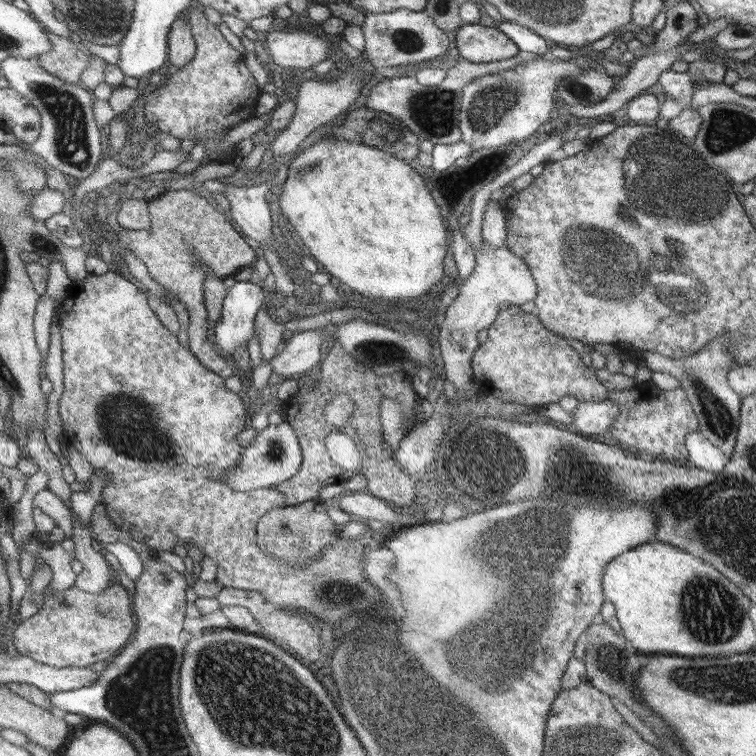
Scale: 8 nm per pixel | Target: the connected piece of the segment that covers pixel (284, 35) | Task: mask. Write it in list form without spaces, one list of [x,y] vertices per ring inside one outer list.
[[[271,29],[267,35],[267,52],[273,62],[289,71],[309,69],[329,56],[330,39],[314,32],[276,31]]]

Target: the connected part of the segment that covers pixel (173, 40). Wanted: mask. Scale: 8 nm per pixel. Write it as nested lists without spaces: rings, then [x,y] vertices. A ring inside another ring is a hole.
[[[183,18],[172,22],[168,32],[168,47],[168,59],[173,66],[181,68],[195,56],[195,38],[190,24]]]

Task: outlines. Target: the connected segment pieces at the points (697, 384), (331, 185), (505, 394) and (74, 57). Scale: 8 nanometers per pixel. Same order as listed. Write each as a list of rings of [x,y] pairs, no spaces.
[[[723,335],[716,336],[707,345],[687,358],[667,358],[661,354],[648,352],[635,362],[652,372],[666,372],[679,382],[679,388],[687,395],[692,410],[695,411],[697,429],[701,436],[716,446],[728,460],[733,452],[736,441],[737,428],[739,428],[740,398],[727,382],[727,373],[732,368],[730,353],[730,340]]]
[[[328,138],[300,151],[291,161],[283,181],[279,195],[281,214],[297,232],[309,256],[357,295],[409,300],[423,297],[443,278],[443,256],[447,250],[444,220],[423,178],[403,164],[403,160],[359,140]]]
[[[509,305],[506,310],[501,310],[497,317],[495,317],[495,321],[491,326],[487,329],[487,340],[485,342],[479,343],[477,348],[473,351],[473,356],[471,358],[471,373],[473,379],[473,386],[477,390],[478,399],[487,394],[492,394],[496,396],[499,400],[503,400],[506,402],[513,402],[518,404],[523,404],[524,406],[531,407],[533,405],[537,406],[537,404],[549,404],[552,402],[556,402],[562,396],[573,396],[576,398],[578,402],[601,402],[606,399],[608,396],[608,391],[601,385],[601,381],[595,377],[594,369],[592,367],[587,367],[583,362],[580,360],[580,356],[573,350],[567,343],[565,343],[565,339],[561,338],[557,335],[554,335],[551,331],[547,330],[543,324],[540,323],[540,320],[536,318],[534,312],[529,314],[525,314],[519,310],[518,306]]]
[[[45,31],[44,35],[48,38],[50,49],[35,57],[35,63],[61,82],[77,84],[79,74],[88,65],[92,55],[76,49],[73,39],[61,38],[49,31]]]

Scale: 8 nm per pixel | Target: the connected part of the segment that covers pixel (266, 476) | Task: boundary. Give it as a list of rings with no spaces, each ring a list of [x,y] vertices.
[[[281,421],[276,425],[267,425],[267,428],[255,434],[248,446],[240,450],[239,458],[234,467],[222,474],[222,481],[237,492],[249,492],[258,488],[274,486],[279,482],[289,480],[298,472],[301,464],[301,451],[296,435],[291,429],[290,421]]]

